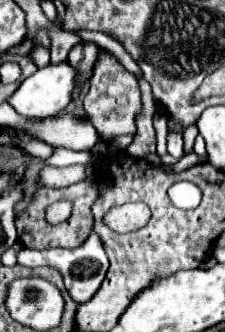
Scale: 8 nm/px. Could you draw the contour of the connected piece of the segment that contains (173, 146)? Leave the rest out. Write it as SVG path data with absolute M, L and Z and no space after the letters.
M169 133L169 137L167 137L167 151L175 159L183 157L183 137L181 137L181 133Z

